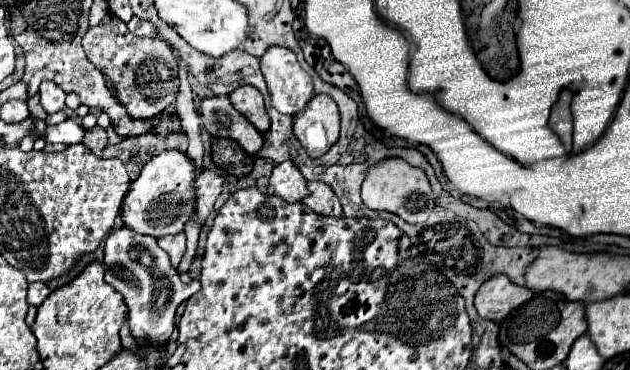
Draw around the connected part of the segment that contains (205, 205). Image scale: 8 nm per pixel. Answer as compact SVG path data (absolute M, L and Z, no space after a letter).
M202 170L202 174L196 180L198 188L198 200L196 200L196 210L198 210L198 222L204 222L206 216L210 214L216 198L222 192L224 178L218 172L212 170Z

